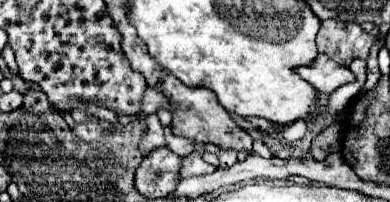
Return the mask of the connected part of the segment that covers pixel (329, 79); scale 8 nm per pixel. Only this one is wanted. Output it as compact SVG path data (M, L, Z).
M320 54L314 66L300 66L296 68L296 72L326 96L330 96L338 86L356 80L356 76L346 66L334 62L326 54Z

